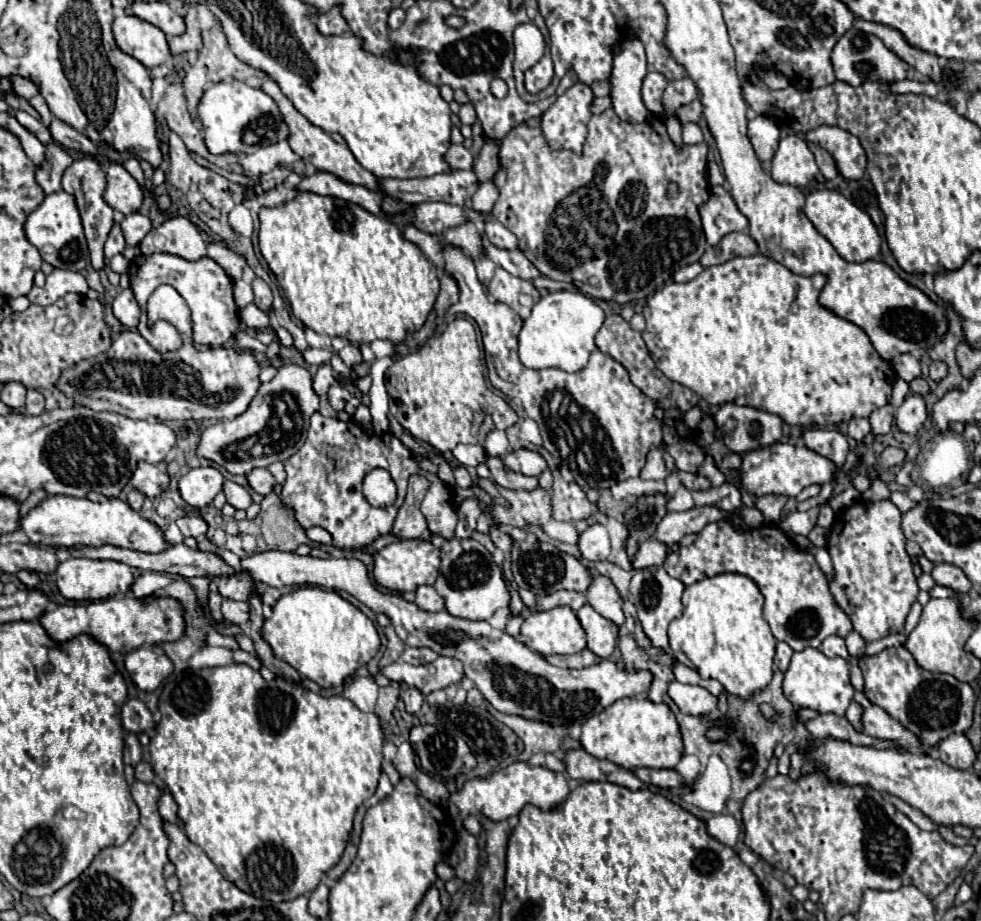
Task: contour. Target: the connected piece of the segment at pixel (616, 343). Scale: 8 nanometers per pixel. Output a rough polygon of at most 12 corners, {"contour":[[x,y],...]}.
{"contour":[[619,314],[595,336],[601,352],[627,368],[659,408],[687,412],[699,396],[669,380],[641,332]]}

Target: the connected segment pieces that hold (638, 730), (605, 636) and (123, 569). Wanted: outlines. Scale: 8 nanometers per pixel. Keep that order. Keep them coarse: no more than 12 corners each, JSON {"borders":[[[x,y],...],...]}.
{"borders":[[[623,698],[583,724],[587,754],[625,770],[683,756],[667,704]],[[591,604],[577,618],[587,634],[587,648],[599,658],[615,650],[619,628]],[[67,558],[55,584],[69,600],[123,594],[135,576],[115,560]]]}

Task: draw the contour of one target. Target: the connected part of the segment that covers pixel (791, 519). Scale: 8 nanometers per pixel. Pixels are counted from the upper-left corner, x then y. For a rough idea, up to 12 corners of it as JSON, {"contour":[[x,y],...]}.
{"contour":[[819,508],[795,511],[779,527],[788,534],[809,536]]}

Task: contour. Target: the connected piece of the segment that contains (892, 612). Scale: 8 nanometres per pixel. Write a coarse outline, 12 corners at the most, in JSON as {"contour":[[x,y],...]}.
{"contour":[[891,500],[843,510],[829,590],[865,642],[903,630],[919,586]]}

